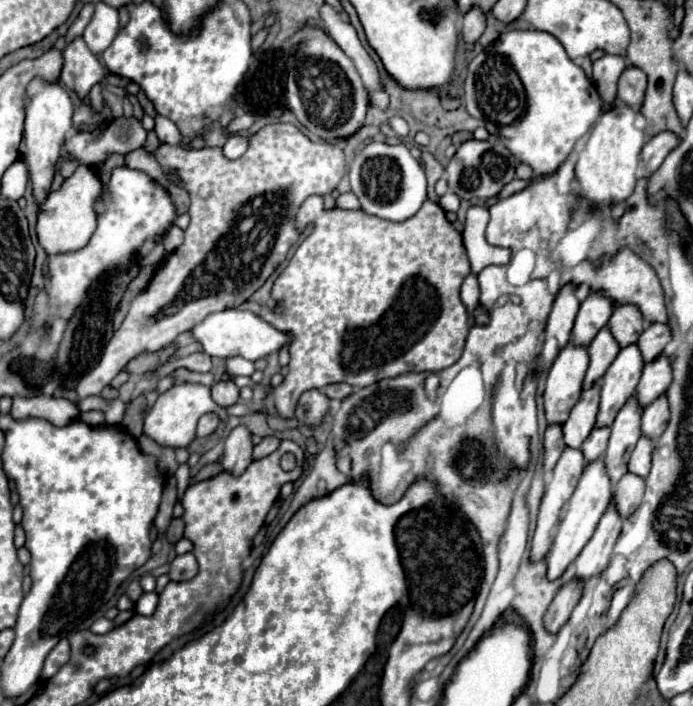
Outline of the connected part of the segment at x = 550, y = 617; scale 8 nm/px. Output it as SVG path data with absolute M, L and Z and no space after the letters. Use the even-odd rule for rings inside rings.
M576 580L568 582L566 586L560 588L560 592L554 596L552 604L548 606L548 610L544 614L544 628L550 634L556 634L568 622L568 618L570 618L574 606L578 604L580 596L582 596L582 586Z

